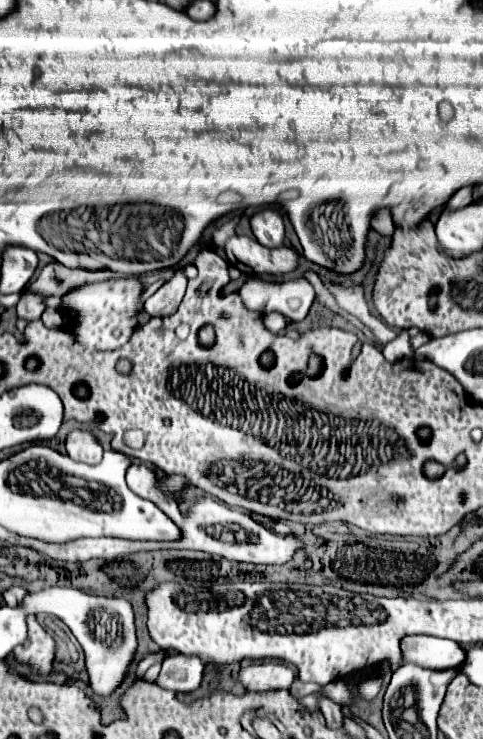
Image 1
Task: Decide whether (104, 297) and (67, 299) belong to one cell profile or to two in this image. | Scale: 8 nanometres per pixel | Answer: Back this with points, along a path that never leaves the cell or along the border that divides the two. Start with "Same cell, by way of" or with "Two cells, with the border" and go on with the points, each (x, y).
Same cell, by way of (85, 299)

